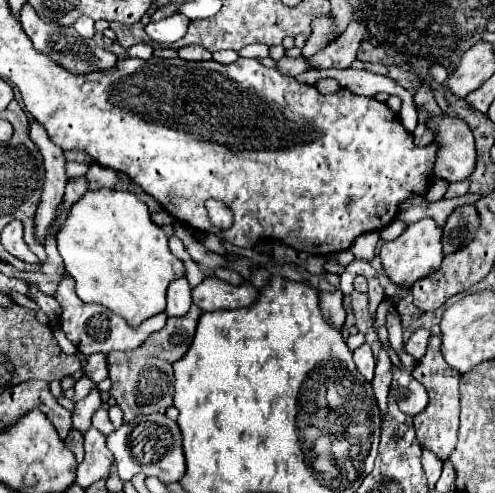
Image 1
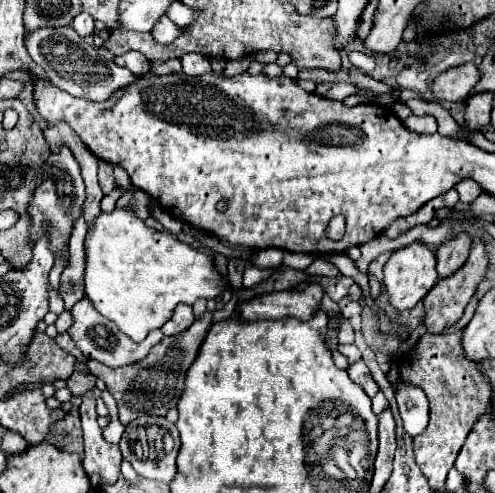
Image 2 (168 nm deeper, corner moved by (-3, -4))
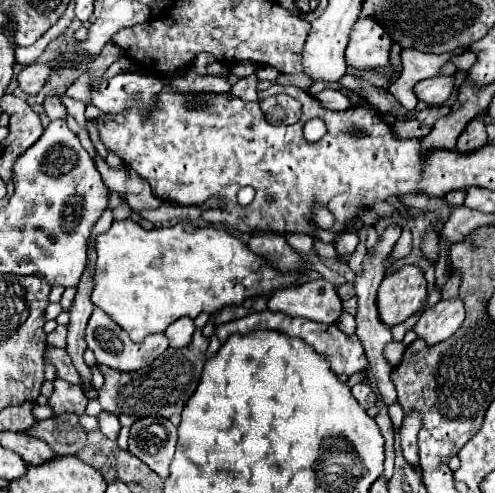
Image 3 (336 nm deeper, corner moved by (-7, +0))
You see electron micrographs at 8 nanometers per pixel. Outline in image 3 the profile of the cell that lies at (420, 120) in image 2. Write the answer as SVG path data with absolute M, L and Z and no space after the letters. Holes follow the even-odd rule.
M418 118L402 120L402 122L396 120L392 128L396 130L396 134L400 134L400 138L424 138L430 132L430 126L426 126Z

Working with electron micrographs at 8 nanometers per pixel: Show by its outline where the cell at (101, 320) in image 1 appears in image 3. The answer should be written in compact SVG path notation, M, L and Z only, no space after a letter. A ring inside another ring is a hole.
M94 308L90 320L88 320L88 326L86 326L86 344L88 348L94 352L98 364L106 364L110 368L116 368L116 370L140 370L144 368L148 362L152 362L152 358L160 356L166 348L168 348L168 338L158 332L158 334L152 334L152 336L146 336L144 342L140 344L134 344L128 334L100 308Z

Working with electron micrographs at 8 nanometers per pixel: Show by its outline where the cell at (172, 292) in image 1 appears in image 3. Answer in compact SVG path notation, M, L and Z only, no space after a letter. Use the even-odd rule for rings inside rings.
M182 316L180 320L172 322L166 332L164 332L170 340L170 346L188 346L188 342L192 340L192 334L194 334L194 320L188 318L188 316Z

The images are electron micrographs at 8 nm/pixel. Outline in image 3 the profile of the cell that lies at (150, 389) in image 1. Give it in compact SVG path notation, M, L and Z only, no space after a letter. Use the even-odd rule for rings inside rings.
M196 330L192 336L192 342L184 348L168 348L162 356L158 356L152 364L134 370L134 372L122 372L114 370L110 366L98 364L98 370L104 376L104 386L98 390L98 400L102 404L102 410L114 412L120 418L120 424L130 428L138 418L144 416L164 416L170 418L172 414L180 414L186 400L194 394L200 372L206 360L208 350L208 338L202 334L202 330Z

